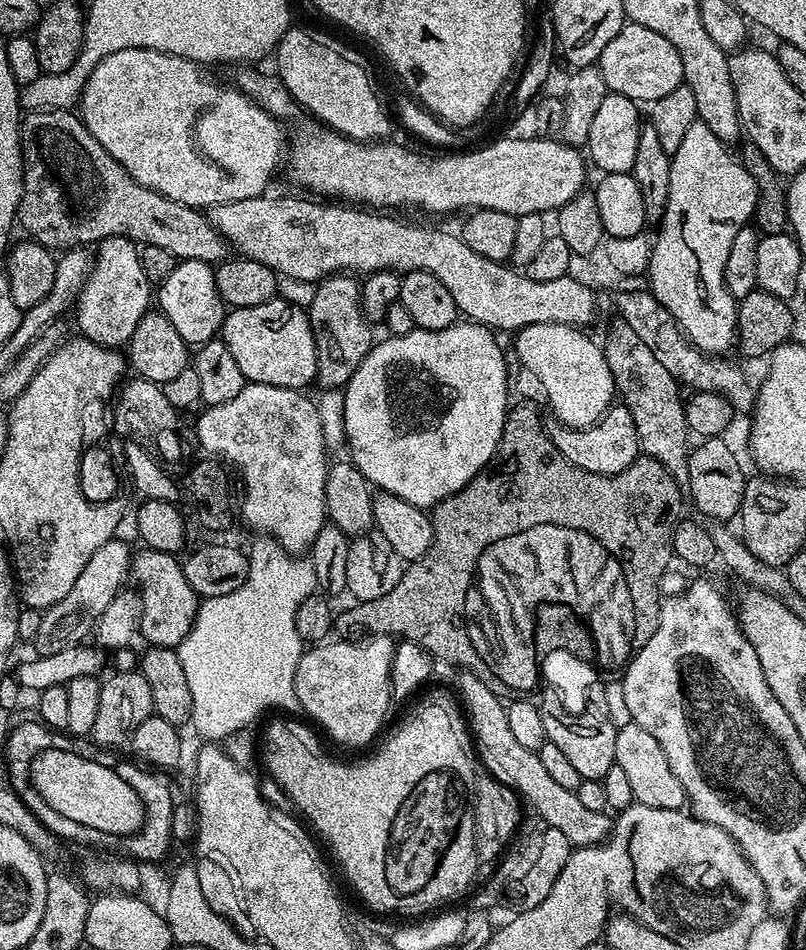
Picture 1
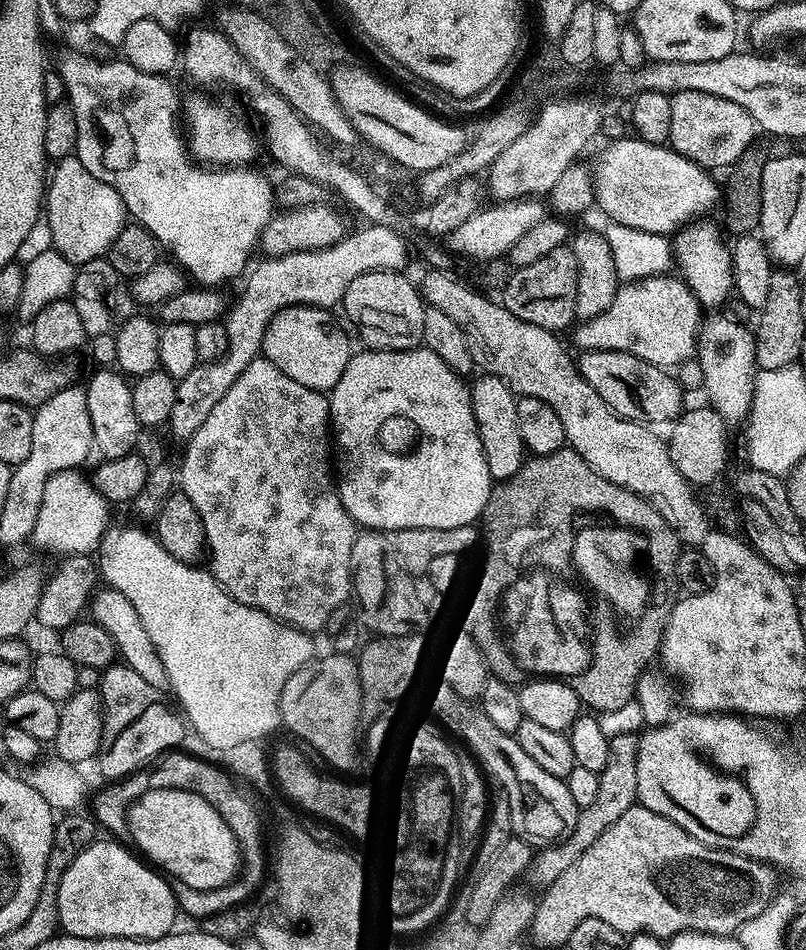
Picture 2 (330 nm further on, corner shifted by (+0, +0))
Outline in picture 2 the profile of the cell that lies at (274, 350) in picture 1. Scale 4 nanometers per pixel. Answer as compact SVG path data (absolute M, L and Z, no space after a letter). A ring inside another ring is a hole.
M297 306L284 308L270 322L264 335L263 359L274 362L282 374L294 378L301 386L310 386L315 392L331 393L332 387L342 378L342 370L350 362L354 347L338 321L327 308Z

